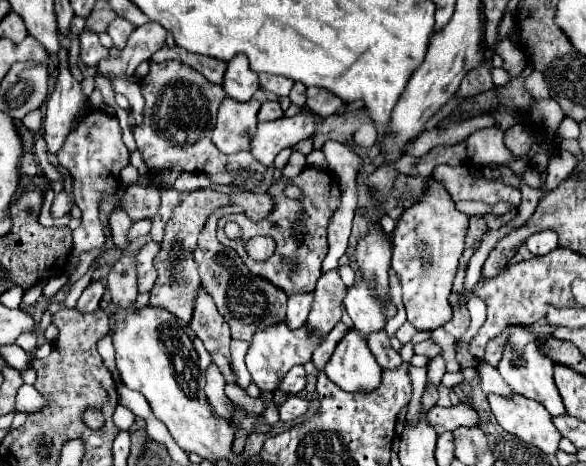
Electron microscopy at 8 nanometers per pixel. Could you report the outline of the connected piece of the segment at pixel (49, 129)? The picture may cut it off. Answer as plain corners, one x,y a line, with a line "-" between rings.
62,49
58,57
60,57
60,75
56,89
48,99
48,109
44,117
44,139
48,143
48,151
54,155
62,149
68,133
72,131
72,121
88,105
88,97
84,97
80,83
68,71
66,51

